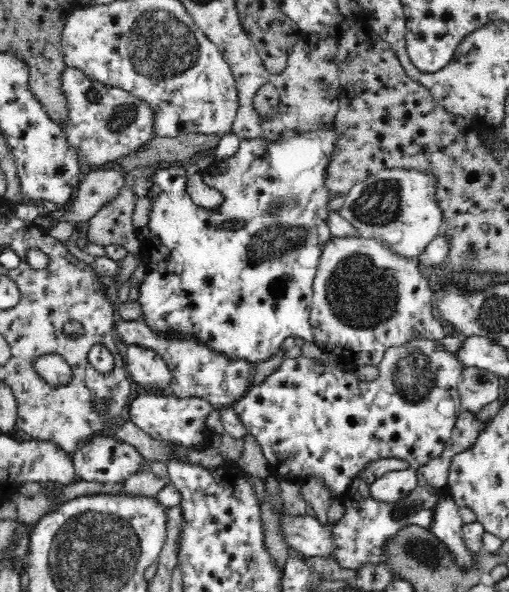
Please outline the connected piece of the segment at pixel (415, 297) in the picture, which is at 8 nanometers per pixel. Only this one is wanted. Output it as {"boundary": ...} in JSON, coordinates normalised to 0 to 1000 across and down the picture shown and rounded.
{"boundary":[[[652,402],[650,409],[642,410],[631,431],[623,468],[615,475],[615,503],[611,512],[609,546],[617,557],[621,579],[646,596],[658,596],[670,606],[699,606],[715,615],[741,617],[750,606],[754,590],[770,579],[786,579],[798,568],[809,566],[813,559],[829,559],[841,573],[868,573],[872,566],[872,552],[866,542],[851,535],[849,517],[845,505],[849,505],[849,490],[841,471],[829,465],[829,444],[823,434],[790,431],[778,424],[768,412],[758,410],[752,404],[735,402]]]}

